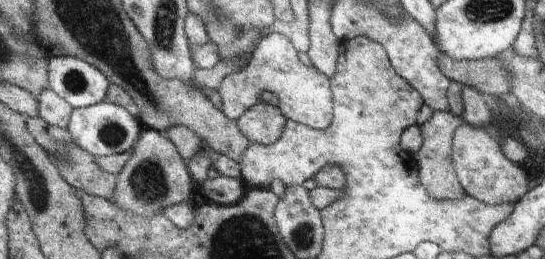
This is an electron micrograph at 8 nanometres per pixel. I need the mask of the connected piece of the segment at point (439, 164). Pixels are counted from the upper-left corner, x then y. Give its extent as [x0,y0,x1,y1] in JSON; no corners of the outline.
[413,111,465,200]

